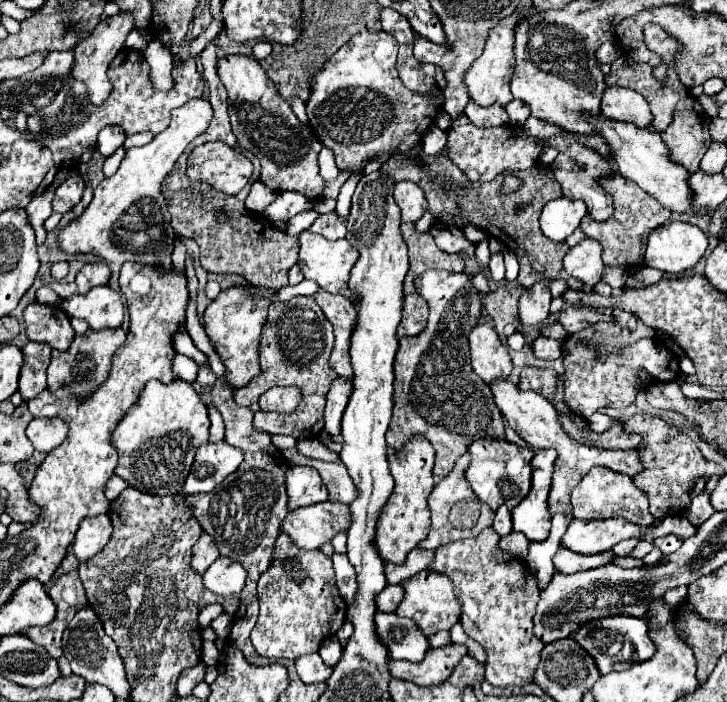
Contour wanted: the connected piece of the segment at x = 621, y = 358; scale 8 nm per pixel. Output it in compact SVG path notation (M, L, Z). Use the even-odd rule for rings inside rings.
M646 338L640 340L622 352L612 352L604 358L594 360L594 352L588 350L584 344L572 344L570 354L564 358L564 400L568 408L584 418L590 418L598 408L612 406L612 408L626 408L636 398L636 388L640 386L638 370L644 368L654 380L670 382L676 380L680 374L678 358L660 338Z

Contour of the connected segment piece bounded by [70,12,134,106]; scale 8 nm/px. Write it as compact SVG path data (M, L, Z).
M122 12L118 16L112 16L112 18L106 18L102 20L88 38L84 38L82 42L78 42L78 46L74 48L74 66L70 70L70 76L74 80L82 80L86 84L86 88L90 88L88 92L88 100L90 104L102 104L108 94L110 94L110 88L112 84L108 82L108 66L110 62L114 60L114 56L124 48L124 38L126 34L134 28L134 22L132 22L132 16L128 12Z

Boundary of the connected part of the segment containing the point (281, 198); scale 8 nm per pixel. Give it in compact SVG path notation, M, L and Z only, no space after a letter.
M286 192L278 194L278 198L264 210L264 216L270 218L272 222L286 222L298 212L310 210L314 204L306 196L300 196L298 192Z

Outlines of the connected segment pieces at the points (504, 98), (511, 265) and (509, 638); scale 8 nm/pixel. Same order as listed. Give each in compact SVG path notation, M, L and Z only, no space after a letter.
M526 12L522 16L508 16L508 20L502 20L496 28L492 28L488 40L486 40L486 48L482 52L482 56L478 60L474 60L474 64L470 66L470 70L466 70L464 74L464 86L468 88L468 96L472 102L476 102L478 106L492 106L494 102L500 102L502 106L506 106L512 100L510 94L510 76L514 70L514 60L512 60L512 36L514 36L514 24L520 22L522 18L530 16L532 12Z
M504 250L502 254L504 254L504 262L506 262L506 280L516 280L520 270L516 256L512 252L508 252L508 250Z
M492 528L476 538L456 540L436 550L432 570L446 574L454 582L454 592L462 604L460 622L464 632L486 650L486 680L492 686L524 686L534 680L544 644L532 632L532 616L538 604L538 586L534 574L522 560L498 548L500 536Z

